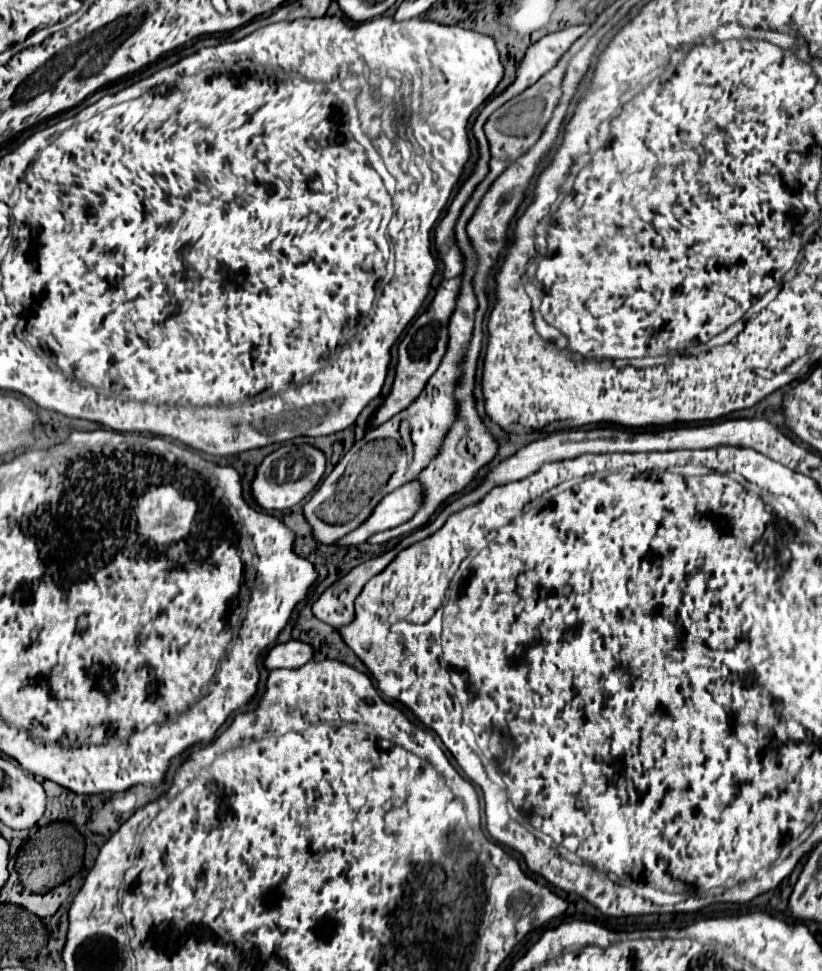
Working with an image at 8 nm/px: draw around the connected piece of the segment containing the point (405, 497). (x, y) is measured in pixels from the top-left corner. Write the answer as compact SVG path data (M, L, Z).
M411 481L405 487L399 487L393 493L385 495L385 499L381 499L381 503L373 509L371 517L361 527L349 533L347 537L339 539L335 545L339 547L361 545L373 533L393 529L409 521L417 513L417 507L421 507L421 483Z

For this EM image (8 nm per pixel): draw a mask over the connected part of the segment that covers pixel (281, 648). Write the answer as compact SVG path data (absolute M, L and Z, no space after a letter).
M289 641L285 645L275 645L267 657L265 667L267 669L299 669L305 663L313 659L313 647L309 643L301 641Z

